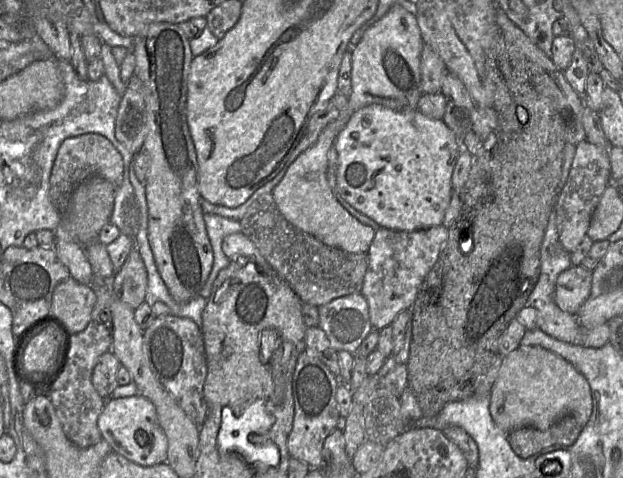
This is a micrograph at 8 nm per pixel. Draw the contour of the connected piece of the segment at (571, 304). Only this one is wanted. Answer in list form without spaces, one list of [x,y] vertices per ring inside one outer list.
[[[571,266],[557,278],[554,301],[564,312],[576,315],[591,292],[592,271]]]

